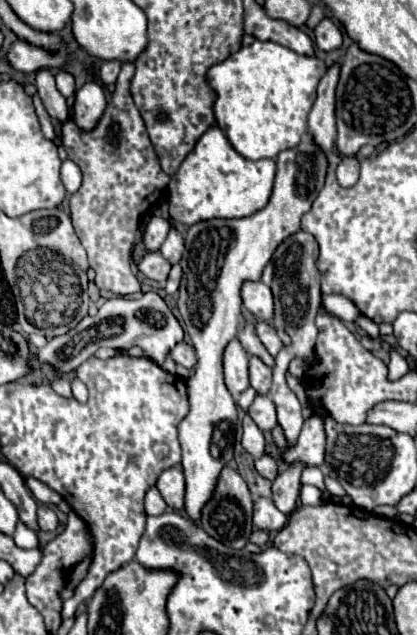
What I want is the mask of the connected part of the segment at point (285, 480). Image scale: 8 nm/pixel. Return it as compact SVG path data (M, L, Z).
M292 464L286 472L278 474L278 478L272 482L272 500L276 508L284 514L290 514L298 502L300 494L300 472L302 466Z

